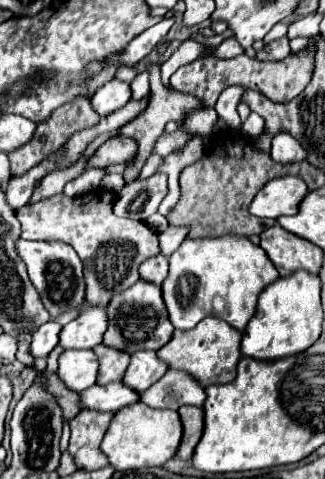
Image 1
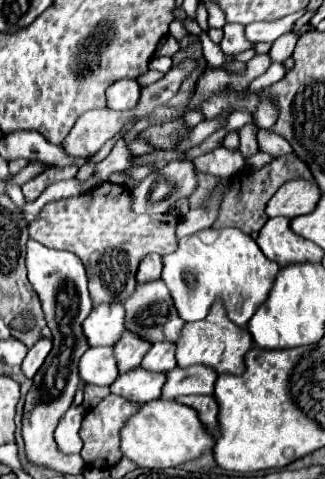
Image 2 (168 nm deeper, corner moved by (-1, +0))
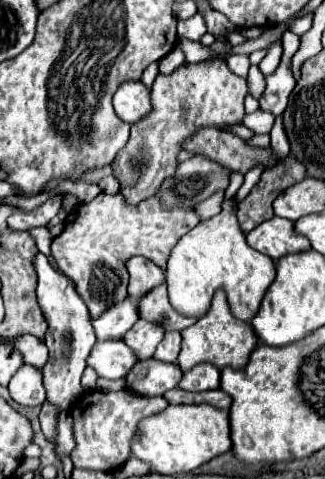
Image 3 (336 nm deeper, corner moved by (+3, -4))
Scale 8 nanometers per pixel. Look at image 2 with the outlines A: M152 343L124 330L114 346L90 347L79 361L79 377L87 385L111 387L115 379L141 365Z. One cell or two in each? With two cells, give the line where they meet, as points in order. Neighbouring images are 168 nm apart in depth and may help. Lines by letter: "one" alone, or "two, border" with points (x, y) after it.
A: two, border (113, 346), (116, 367), (120, 374)

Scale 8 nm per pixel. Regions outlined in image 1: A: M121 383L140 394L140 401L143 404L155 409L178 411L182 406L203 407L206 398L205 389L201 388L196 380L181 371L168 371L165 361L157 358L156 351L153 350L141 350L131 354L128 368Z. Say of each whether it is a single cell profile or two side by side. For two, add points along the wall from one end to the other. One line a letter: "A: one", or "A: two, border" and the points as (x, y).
A: two, border (167, 371), (153, 383), (140, 394)

